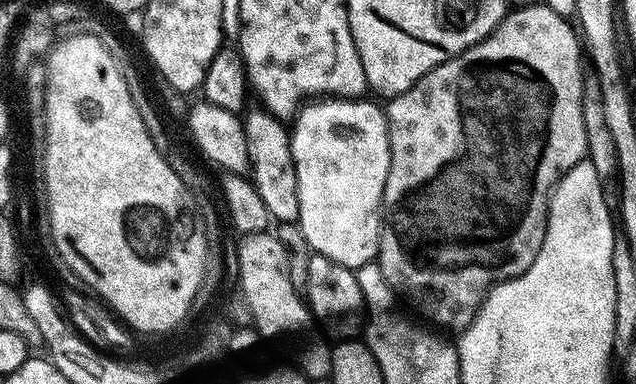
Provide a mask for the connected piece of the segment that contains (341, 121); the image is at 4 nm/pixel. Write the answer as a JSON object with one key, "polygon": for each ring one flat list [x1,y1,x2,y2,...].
{"polygon":[[321,97,316,101,306,102,292,120,289,131,299,197,297,222,301,224,303,237,307,237,309,250,354,269,372,263,377,258,381,240,383,189,387,185,387,173,391,169,389,122,385,119,384,110,367,100,365,97]]}

